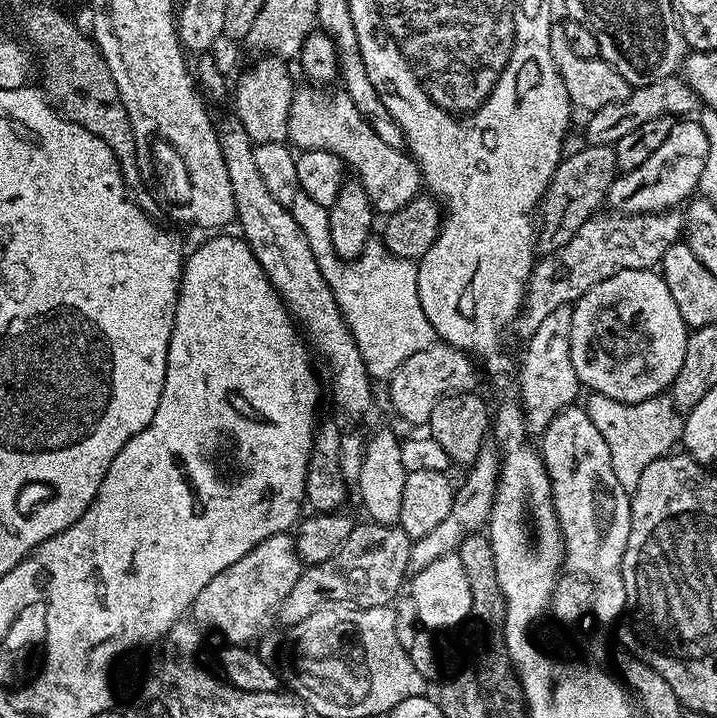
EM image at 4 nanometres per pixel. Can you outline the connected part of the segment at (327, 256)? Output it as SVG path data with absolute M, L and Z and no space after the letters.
M300 191L290 205L290 211L294 222L306 234L318 270L333 292L344 323L352 332L362 362L373 381L387 381L410 354L418 354L418 350L426 350L426 346L437 343L430 318L426 318L422 302L418 302L418 270L413 261L396 256L380 238L369 239L356 259L344 260L337 256L330 242L328 209L318 206L318 202Z

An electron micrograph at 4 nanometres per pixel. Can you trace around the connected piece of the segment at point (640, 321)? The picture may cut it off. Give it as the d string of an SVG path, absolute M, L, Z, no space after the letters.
M630 270L598 282L571 305L570 358L589 393L626 404L667 393L686 358L689 327L656 270Z

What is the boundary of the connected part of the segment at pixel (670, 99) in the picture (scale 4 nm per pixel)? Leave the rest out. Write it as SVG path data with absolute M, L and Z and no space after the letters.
M667 76L650 83L649 86L633 89L630 98L625 102L612 103L610 106L600 107L596 112L591 113L587 117L585 141L592 145L614 146L623 135L630 134L635 127L642 126L643 123L650 122L653 118L690 116L699 109L699 106L699 96L684 82L683 77Z

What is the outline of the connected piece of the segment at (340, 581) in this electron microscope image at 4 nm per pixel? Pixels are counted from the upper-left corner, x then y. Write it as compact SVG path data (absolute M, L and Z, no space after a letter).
M357 523L353 527L350 538L346 538L334 558L301 571L294 590L286 594L278 609L278 620L284 626L310 618L310 614L314 614L314 610L325 602L351 604L353 608L373 608L391 605L401 595L400 587L405 587L410 572L408 562L413 539L398 526L365 523Z

